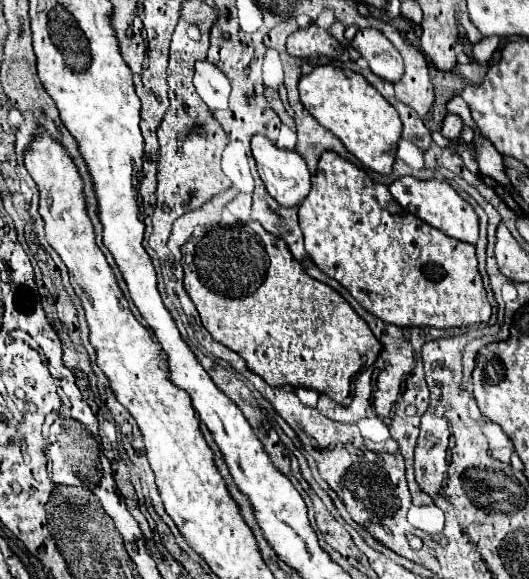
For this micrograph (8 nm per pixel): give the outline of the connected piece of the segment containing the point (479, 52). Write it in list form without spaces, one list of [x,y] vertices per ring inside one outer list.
[[[488,37],[488,39],[478,41],[478,43],[472,47],[472,59],[474,59],[478,65],[488,65],[488,61],[492,59],[494,51],[498,49],[498,45],[500,45],[500,39],[498,39],[498,37]]]

